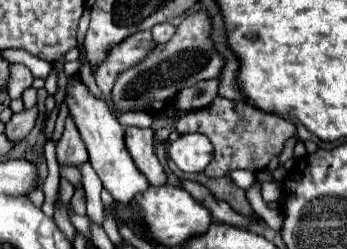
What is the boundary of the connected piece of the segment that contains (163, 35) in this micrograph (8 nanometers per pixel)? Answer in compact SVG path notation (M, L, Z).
M160 23L160 25L156 25L154 29L152 29L152 39L158 43L158 45L162 45L162 43L166 43L172 35L174 35L174 25L170 25L170 23Z

